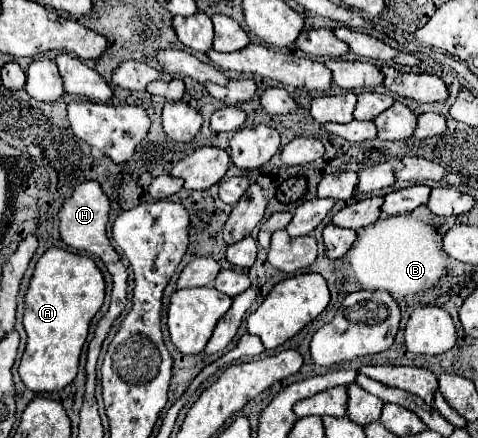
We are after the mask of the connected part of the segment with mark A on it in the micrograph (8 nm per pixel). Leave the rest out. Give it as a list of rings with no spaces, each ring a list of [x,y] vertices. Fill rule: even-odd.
[[[48,248],[44,252],[44,256],[36,262],[24,306],[28,342],[18,370],[28,390],[36,394],[58,392],[76,378],[90,322],[104,304],[104,298],[106,284],[92,258],[72,254],[62,248]]]

